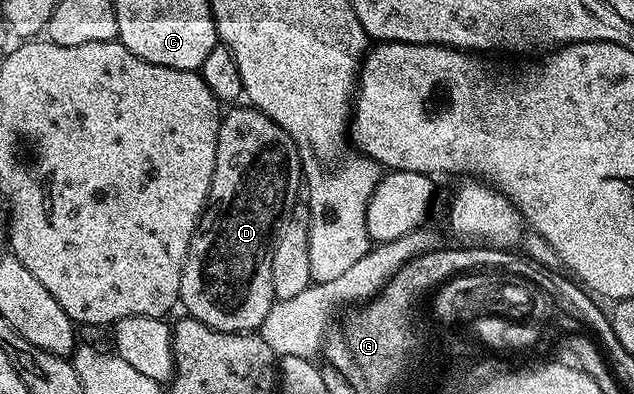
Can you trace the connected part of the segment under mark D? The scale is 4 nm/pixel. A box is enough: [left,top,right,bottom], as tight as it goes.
[179,106,303,332]

